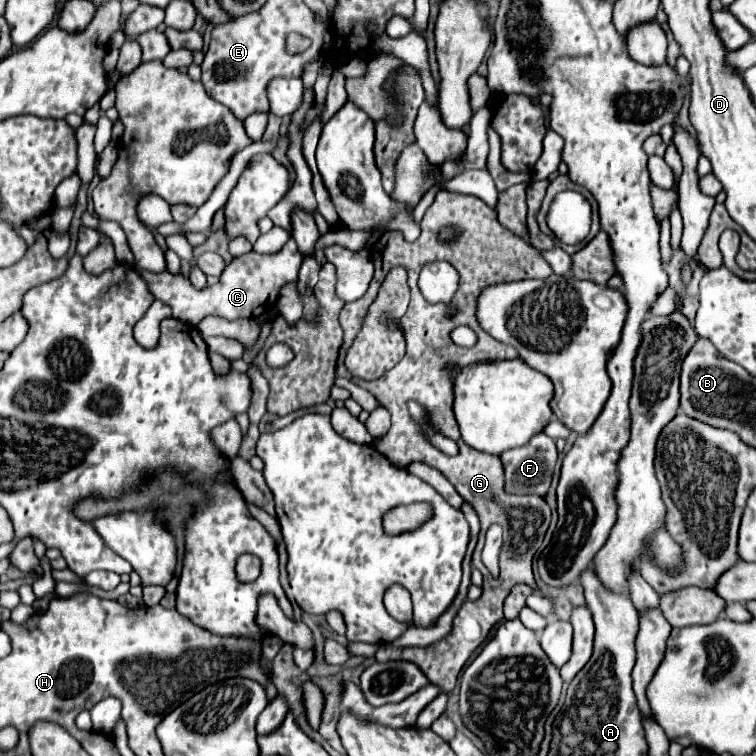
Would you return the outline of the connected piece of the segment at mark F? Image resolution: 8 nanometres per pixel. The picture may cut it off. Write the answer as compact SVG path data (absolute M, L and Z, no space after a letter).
M538 434L526 446L502 454L506 472L506 490L512 494L546 496L558 452L550 436Z

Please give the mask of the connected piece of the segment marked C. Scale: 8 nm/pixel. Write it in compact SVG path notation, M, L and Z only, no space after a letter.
M290 240L278 254L256 254L248 252L240 258L234 258L226 270L222 272L218 284L206 286L202 290L196 290L188 278L180 274L152 274L152 272L140 272L142 278L148 282L150 292L166 302L172 308L172 316L198 326L200 320L206 316L220 316L226 320L238 320L238 318L258 318L260 314L266 314L276 304L278 292L284 284L294 282L298 278L298 270L302 266L302 254L298 252L298 246L294 240Z

